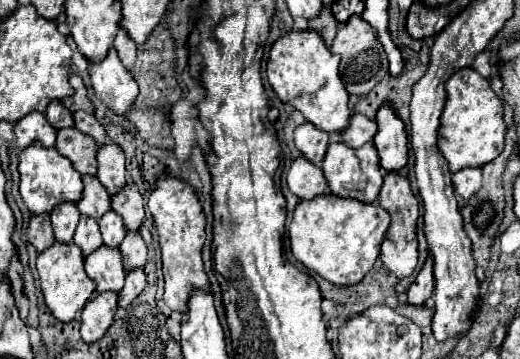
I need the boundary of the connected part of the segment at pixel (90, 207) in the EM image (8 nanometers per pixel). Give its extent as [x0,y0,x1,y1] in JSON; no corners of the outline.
[76,175,110,221]

